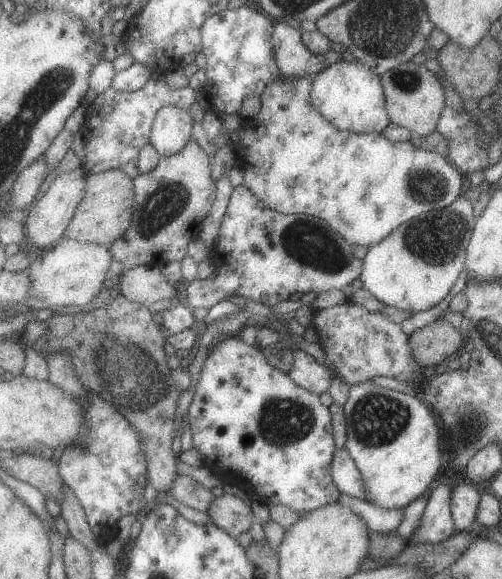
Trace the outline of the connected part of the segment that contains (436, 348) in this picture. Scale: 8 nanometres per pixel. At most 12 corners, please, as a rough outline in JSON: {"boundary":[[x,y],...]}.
{"boundary":[[442,318],[409,335],[412,357],[440,365],[465,344]]}

